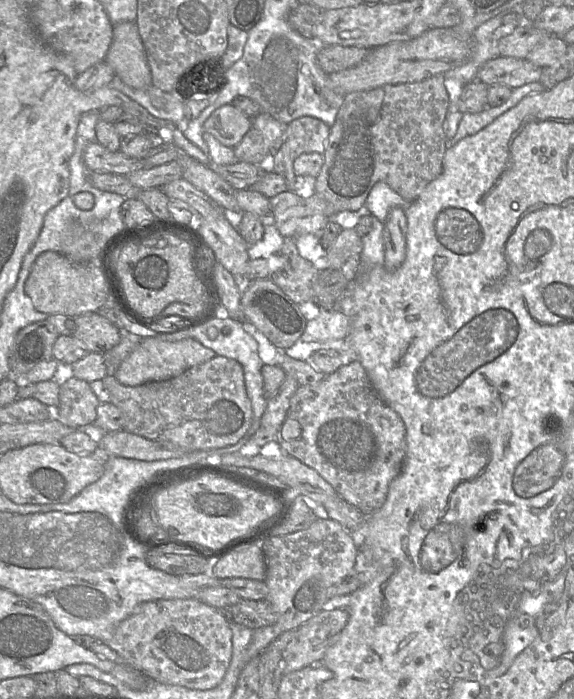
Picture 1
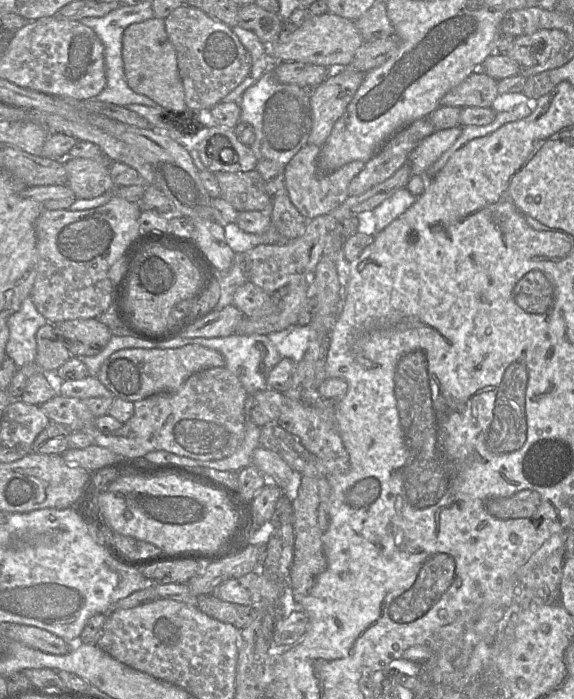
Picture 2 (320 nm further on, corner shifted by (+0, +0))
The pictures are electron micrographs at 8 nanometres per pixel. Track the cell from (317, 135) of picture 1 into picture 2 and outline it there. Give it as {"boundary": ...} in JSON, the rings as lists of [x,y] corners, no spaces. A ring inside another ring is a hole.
{"boundary":[[[307,143],[285,166],[284,190],[299,213],[311,220],[338,208],[348,197],[348,186],[351,180],[364,168],[365,163],[353,161],[334,171],[322,175],[318,170],[318,157],[321,147]]]}

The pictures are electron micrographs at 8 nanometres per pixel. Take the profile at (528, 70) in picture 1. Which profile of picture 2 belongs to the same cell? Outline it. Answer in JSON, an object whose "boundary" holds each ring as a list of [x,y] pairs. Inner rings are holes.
{"boundary":[[[476,70],[446,94],[440,105],[491,107],[498,95],[498,81],[482,70]]]}

